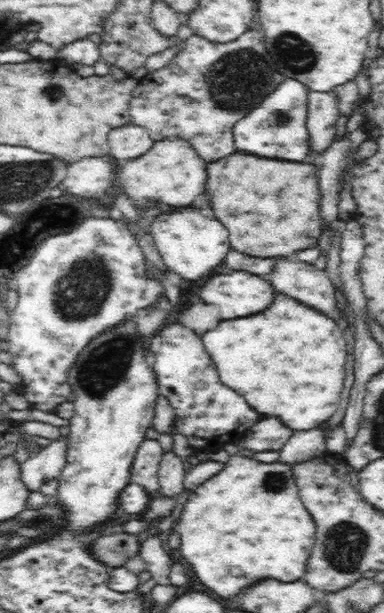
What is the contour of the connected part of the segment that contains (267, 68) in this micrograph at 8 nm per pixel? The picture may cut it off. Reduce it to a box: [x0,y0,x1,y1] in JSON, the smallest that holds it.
[130,28,285,163]

